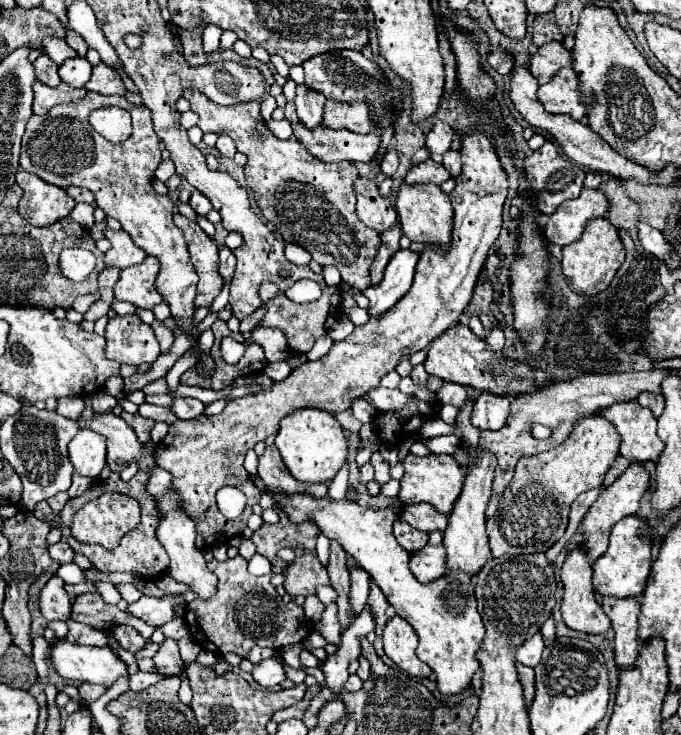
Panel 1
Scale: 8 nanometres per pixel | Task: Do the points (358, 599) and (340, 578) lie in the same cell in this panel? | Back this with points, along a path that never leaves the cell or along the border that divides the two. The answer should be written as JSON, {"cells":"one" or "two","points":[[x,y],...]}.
{"cells":"two","points":[[349,557],[347,559],[347,567],[349,573],[351,574],[349,603],[353,617]]}

